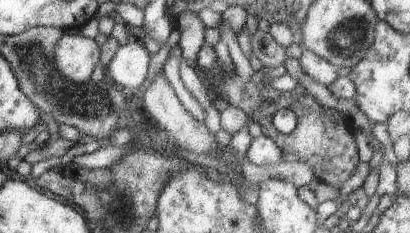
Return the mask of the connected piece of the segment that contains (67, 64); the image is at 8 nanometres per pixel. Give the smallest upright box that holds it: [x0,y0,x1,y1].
[53,33,100,84]

